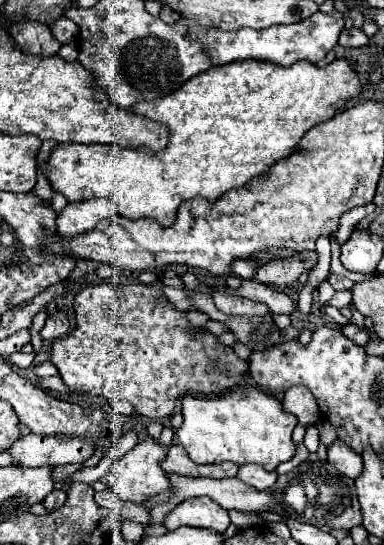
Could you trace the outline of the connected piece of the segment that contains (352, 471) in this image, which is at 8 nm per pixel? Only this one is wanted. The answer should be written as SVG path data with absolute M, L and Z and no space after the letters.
M336 440L328 448L328 462L348 478L358 478L362 472L362 456L352 452L344 442Z

